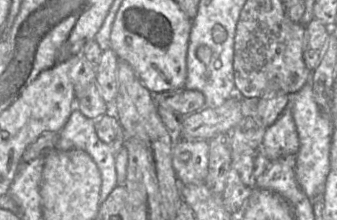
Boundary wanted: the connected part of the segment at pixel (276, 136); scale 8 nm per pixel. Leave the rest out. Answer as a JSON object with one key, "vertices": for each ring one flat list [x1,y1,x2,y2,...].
{"vertices":[[286,108,279,118,266,128,259,147,270,161,288,155,297,155,299,137,290,108]]}

